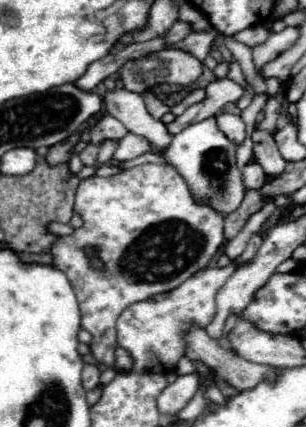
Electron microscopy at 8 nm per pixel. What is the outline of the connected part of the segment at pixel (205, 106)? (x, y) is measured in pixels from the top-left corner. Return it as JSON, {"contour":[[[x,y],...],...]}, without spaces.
{"contour":[[[230,78],[224,80],[214,80],[212,84],[206,86],[206,100],[192,104],[182,116],[178,116],[170,126],[168,132],[170,134],[178,134],[180,130],[184,130],[190,124],[196,124],[204,118],[216,116],[216,112],[220,112],[226,104],[230,102],[238,102],[240,96],[244,94],[244,88],[240,84],[236,84]]]}

